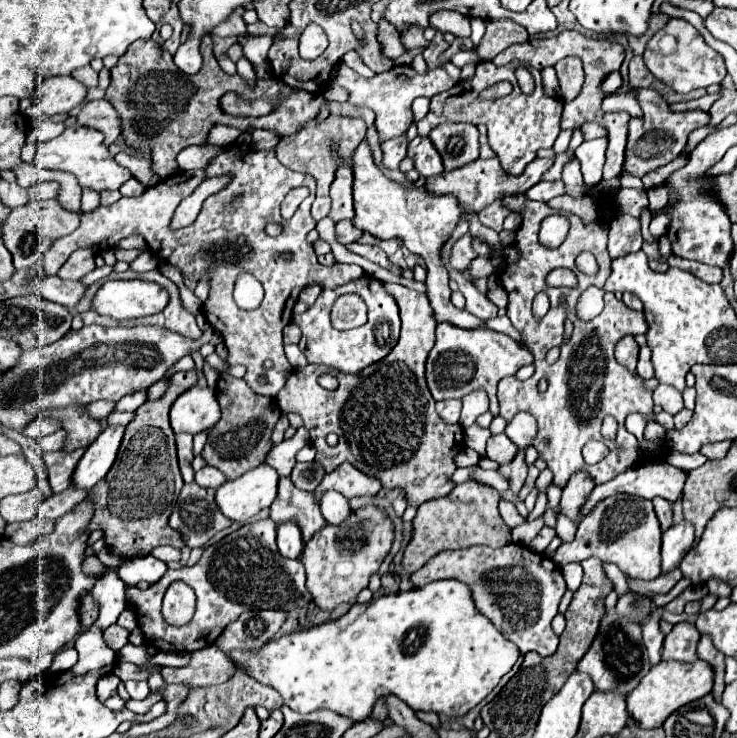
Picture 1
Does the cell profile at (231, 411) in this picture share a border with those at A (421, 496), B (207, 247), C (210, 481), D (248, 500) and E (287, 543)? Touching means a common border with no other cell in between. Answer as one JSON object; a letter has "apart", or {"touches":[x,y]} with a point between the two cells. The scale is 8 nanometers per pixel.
{"A":{"touches":[278,406]},"B":{"touches":[255,391]},"C":{"touches":[218,469]},"D":{"touches":[244,472]},"E":"apart"}

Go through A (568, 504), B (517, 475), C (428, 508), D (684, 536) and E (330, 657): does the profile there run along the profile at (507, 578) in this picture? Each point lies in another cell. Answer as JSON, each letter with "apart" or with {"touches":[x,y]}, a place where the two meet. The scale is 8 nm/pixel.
{"A":"apart","B":"apart","C":{"touches":[459,549]},"D":"apart","E":{"touches":[475,606]}}

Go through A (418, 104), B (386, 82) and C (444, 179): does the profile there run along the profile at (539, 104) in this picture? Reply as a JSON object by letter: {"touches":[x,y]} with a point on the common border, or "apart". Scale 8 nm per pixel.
{"A":{"touches":[428,110]},"B":{"touches":[446,90]},"C":{"touches":[509,173]}}

